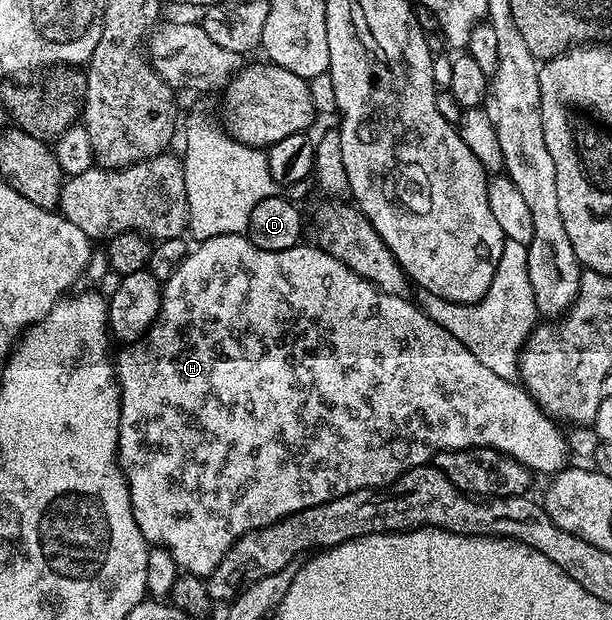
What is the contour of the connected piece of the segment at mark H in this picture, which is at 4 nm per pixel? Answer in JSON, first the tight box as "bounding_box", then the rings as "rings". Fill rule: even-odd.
{"bounding_box":[116,233,570,579],"rings":[[[233,233],[230,236],[213,237],[208,241],[201,242],[197,247],[199,249],[191,248],[187,252],[186,258],[175,273],[162,285],[162,306],[154,321],[154,326],[148,330],[142,340],[135,341],[129,347],[123,348],[126,350],[120,355],[117,354],[116,357],[118,390],[122,392],[122,411],[120,413],[120,431],[118,432],[118,463],[122,467],[122,474],[126,476],[126,482],[130,488],[132,515],[136,519],[136,527],[140,527],[144,539],[151,546],[166,549],[168,555],[172,555],[172,559],[178,564],[179,570],[183,574],[208,579],[220,567],[222,560],[230,554],[230,549],[233,548],[235,542],[241,540],[242,537],[247,537],[258,529],[267,529],[270,525],[275,525],[294,513],[303,513],[306,509],[324,505],[329,501],[339,501],[341,497],[349,493],[355,493],[361,489],[378,491],[383,487],[393,486],[390,484],[393,481],[395,484],[409,469],[418,469],[421,465],[433,462],[443,451],[495,449],[497,453],[502,453],[505,457],[516,459],[534,475],[538,475],[538,473],[555,475],[567,468],[566,456],[569,455],[570,449],[566,446],[565,435],[558,430],[561,428],[554,419],[543,412],[521,384],[505,381],[495,372],[488,371],[487,367],[484,367],[484,363],[480,363],[480,359],[476,359],[476,355],[472,355],[472,351],[468,351],[468,347],[464,347],[464,343],[460,343],[460,339],[456,339],[456,335],[448,335],[448,331],[444,331],[444,327],[440,327],[440,323],[436,323],[424,310],[419,309],[413,300],[406,301],[405,296],[396,297],[380,292],[371,281],[365,281],[360,275],[356,275],[356,271],[352,271],[344,263],[340,263],[338,259],[328,255],[314,243],[311,245],[299,243],[288,250],[268,251],[254,246],[248,236]]]}

